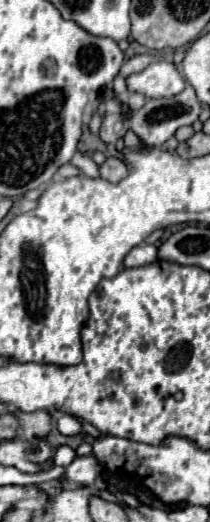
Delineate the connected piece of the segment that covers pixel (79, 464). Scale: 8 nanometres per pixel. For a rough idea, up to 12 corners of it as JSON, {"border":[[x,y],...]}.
{"border":[[74,458],[62,476],[78,486],[102,474],[96,458]]}

